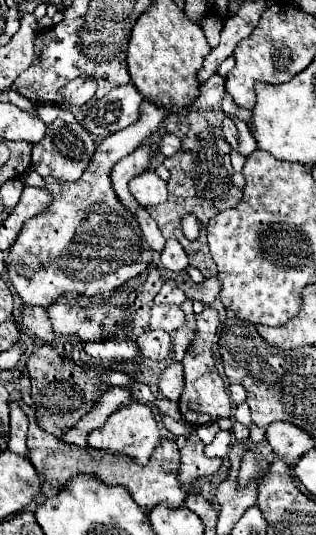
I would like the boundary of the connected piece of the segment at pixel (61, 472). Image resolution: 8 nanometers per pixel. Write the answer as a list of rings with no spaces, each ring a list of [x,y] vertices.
[[[29,423],[29,433],[27,433],[27,443],[29,443],[29,459],[37,473],[43,477],[45,483],[49,483],[53,489],[63,489],[67,481],[75,475],[95,475],[99,481],[105,485],[121,485],[129,489],[133,499],[143,511],[151,511],[159,503],[167,503],[167,507],[177,509],[185,501],[185,489],[179,489],[177,481],[177,471],[179,471],[179,447],[171,439],[163,439],[163,445],[153,453],[147,465],[137,467],[135,463],[129,463],[117,455],[109,455],[105,451],[97,451],[91,447],[79,447],[79,445],[65,445],[61,439],[55,435],[49,435],[45,431],[39,431],[37,423]]]

